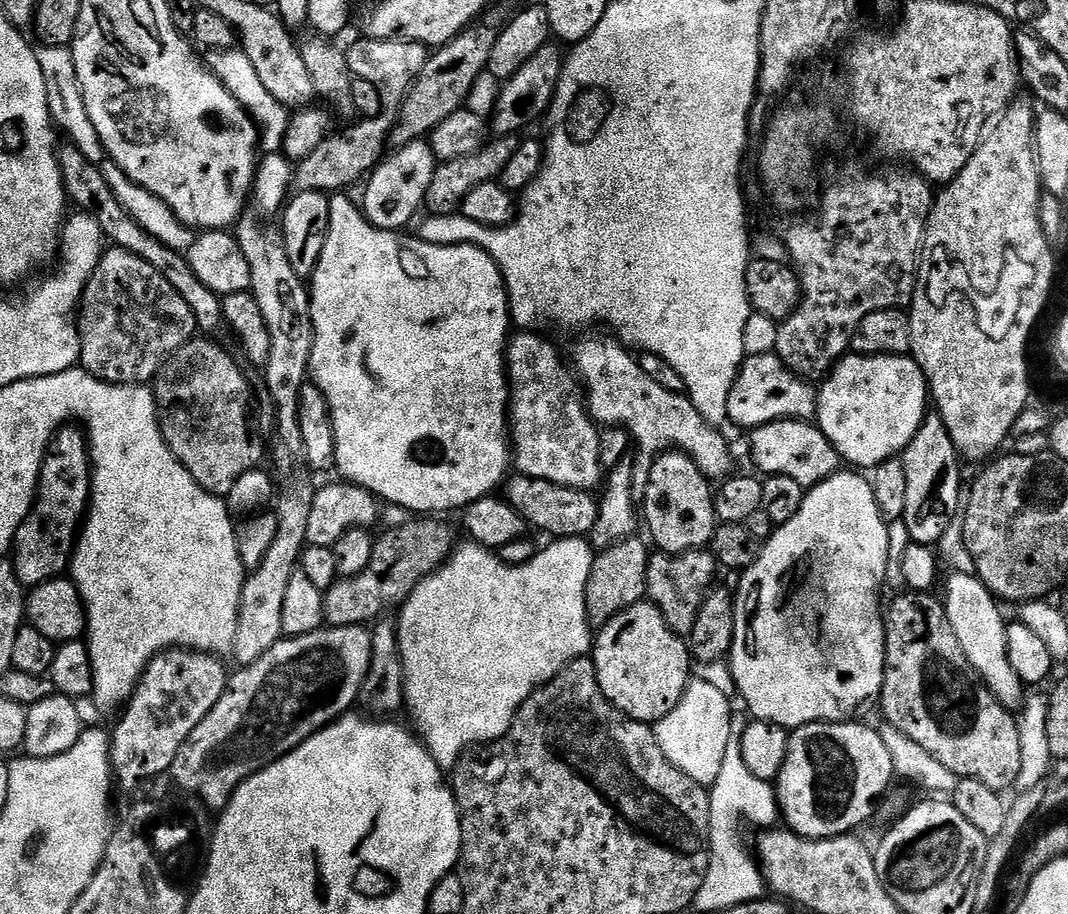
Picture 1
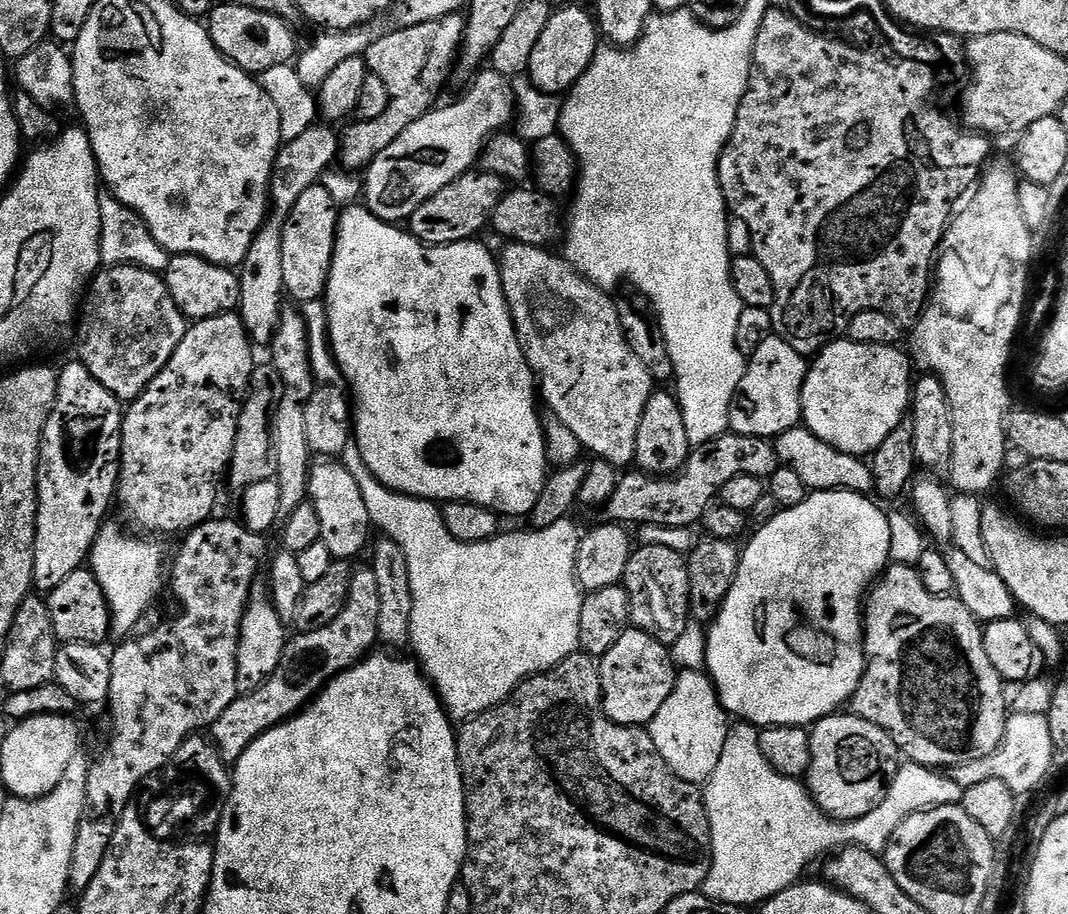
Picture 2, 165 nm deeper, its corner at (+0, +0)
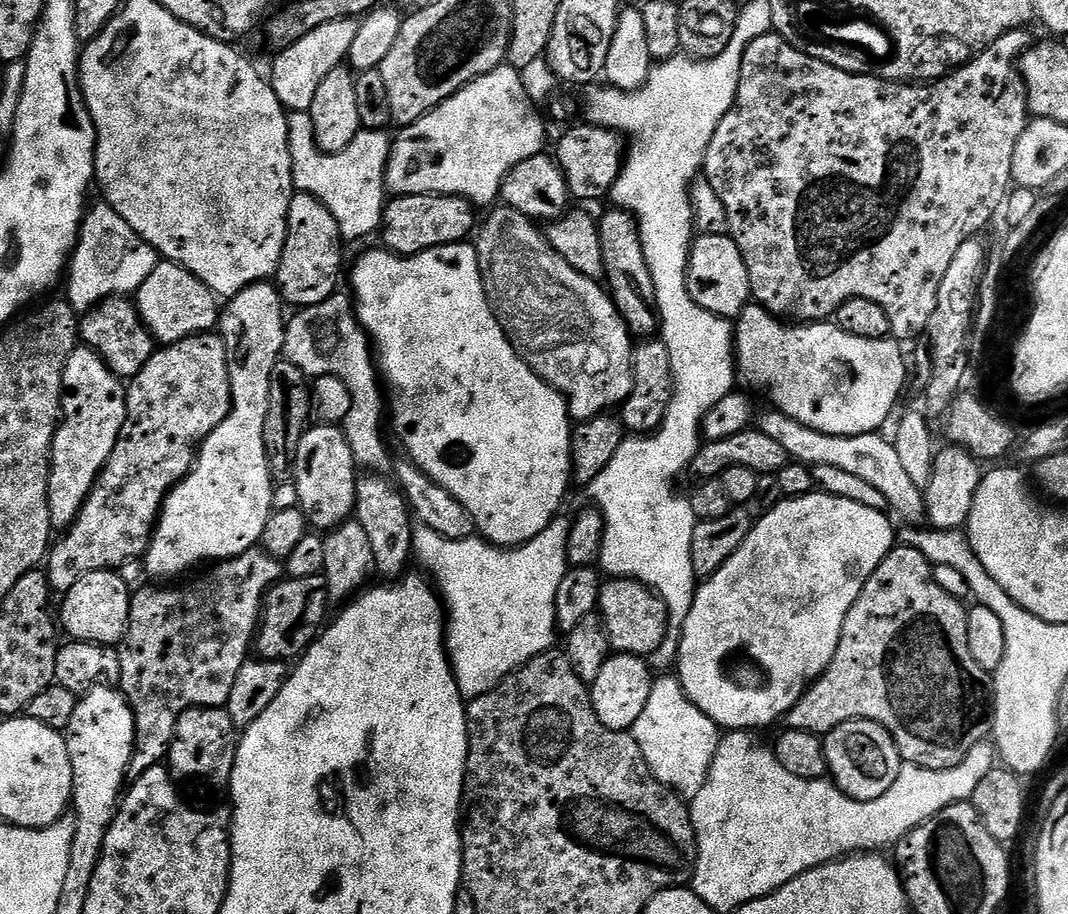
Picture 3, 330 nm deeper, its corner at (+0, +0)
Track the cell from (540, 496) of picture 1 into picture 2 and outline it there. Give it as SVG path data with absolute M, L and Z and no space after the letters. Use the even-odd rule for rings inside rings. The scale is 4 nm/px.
M734 431L714 438L705 444L698 444L688 454L688 461L675 474L658 476L628 470L623 473L606 505L607 519L621 526L644 524L654 528L686 528L699 525L709 504L719 497L722 486L738 474L750 474L767 481L782 465L776 445L766 436L743 436ZM633 471L633 472L632 472Z

